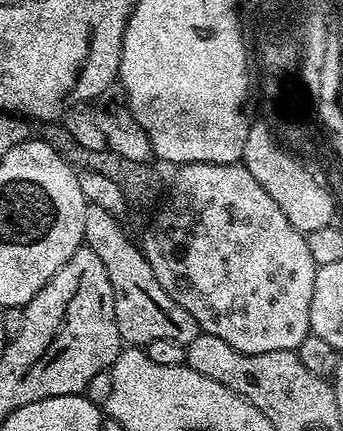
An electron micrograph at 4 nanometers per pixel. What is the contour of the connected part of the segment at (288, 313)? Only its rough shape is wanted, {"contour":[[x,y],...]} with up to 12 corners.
{"contour":[[241,163],[180,165],[141,248],[200,330],[298,350],[317,266]]}

